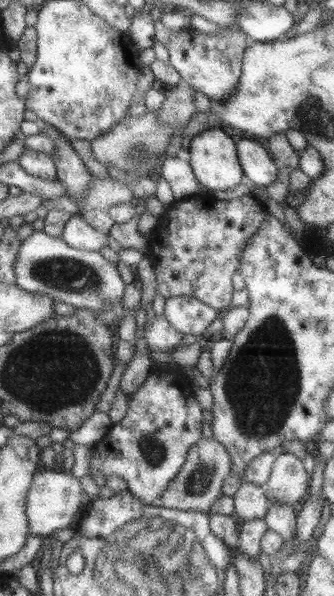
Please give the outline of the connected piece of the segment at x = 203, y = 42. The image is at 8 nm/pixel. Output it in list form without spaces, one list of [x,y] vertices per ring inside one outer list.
[[[157,21],[153,24],[154,39],[166,48],[169,64],[179,73],[184,82],[195,91],[200,91],[212,102],[220,102],[237,86],[241,74],[243,53],[249,42],[247,35],[236,26],[219,32],[202,33],[191,27],[172,32]]]

